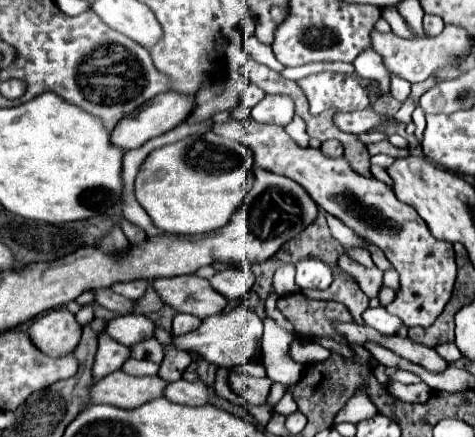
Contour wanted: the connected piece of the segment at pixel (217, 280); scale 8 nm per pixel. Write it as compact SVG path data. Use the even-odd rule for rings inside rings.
M229 267L223 271L217 271L209 283L215 291L219 291L225 299L241 299L247 289L253 287L253 273L239 267Z

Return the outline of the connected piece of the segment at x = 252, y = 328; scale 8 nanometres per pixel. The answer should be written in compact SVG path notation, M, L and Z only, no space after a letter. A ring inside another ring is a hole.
M243 301L241 305L237 305L235 309L227 311L227 313L219 313L219 315L211 315L207 319L203 319L203 323L199 325L199 329L181 335L181 337L173 337L173 343L179 349L185 351L193 351L197 355L201 355L205 361L217 365L217 367L237 367L243 365L247 361L251 361L255 357L255 341L257 337L261 337L263 333L263 323L257 317L255 309L251 307L251 303Z

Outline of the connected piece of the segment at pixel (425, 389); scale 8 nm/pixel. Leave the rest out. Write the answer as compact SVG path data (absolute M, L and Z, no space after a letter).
M391 383L389 391L391 391L391 395L397 395L397 399L403 399L409 403L427 403L433 395L433 389L427 383L417 383L417 385Z

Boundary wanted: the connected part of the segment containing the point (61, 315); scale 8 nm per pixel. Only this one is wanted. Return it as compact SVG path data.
M51 309L37 317L29 327L31 341L47 355L65 355L75 349L81 337L81 325L67 309Z

